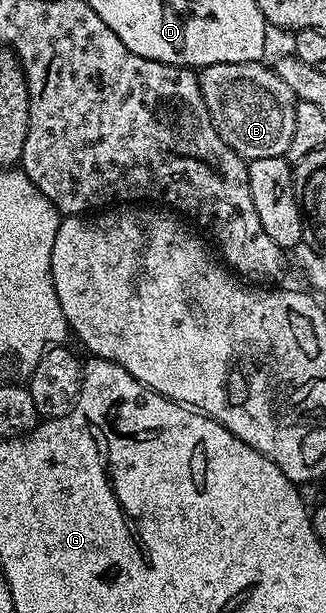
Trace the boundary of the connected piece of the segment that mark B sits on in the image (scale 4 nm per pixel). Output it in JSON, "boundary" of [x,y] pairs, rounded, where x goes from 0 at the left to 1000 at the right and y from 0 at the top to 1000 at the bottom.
{"boundary":[[[810,101],[782,104],[647,104],[610,113],[613,145],[629,162],[632,179],[644,186],[656,212],[727,253],[752,263],[791,258],[880,256],[890,225],[902,225],[902,179],[908,155],[853,127],[853,121]]]}

